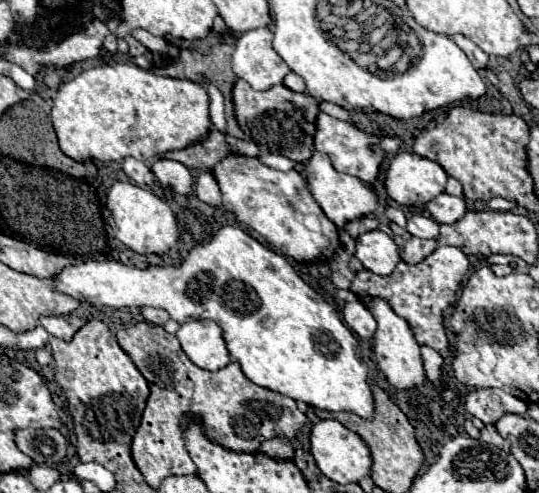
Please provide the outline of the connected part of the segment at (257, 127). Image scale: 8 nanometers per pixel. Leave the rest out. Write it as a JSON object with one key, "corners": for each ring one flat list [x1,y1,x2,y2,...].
{"corners":[[238,79,234,85,234,105,236,119,242,131,252,137,258,147,264,151,264,141,270,153,284,155,296,163,304,163,314,153,314,133,316,133,316,117,320,113,318,101,308,93,296,93,286,85,276,85,266,91,252,89,246,81]]}

